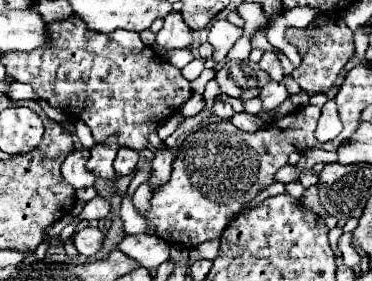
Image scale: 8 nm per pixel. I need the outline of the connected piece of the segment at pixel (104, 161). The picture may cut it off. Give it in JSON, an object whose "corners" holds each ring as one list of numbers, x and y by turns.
{"corners":[[108,139,108,143,104,145,94,145,90,149,90,159,86,163,86,169,92,171,96,177,102,177,106,179,108,183,114,183,116,179,116,173,114,173,114,157,116,157,116,139]]}

